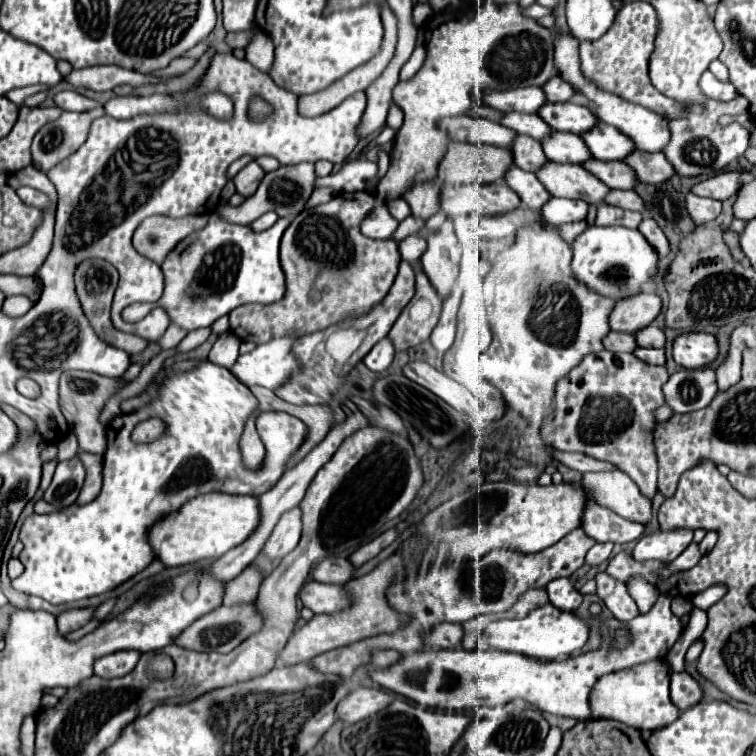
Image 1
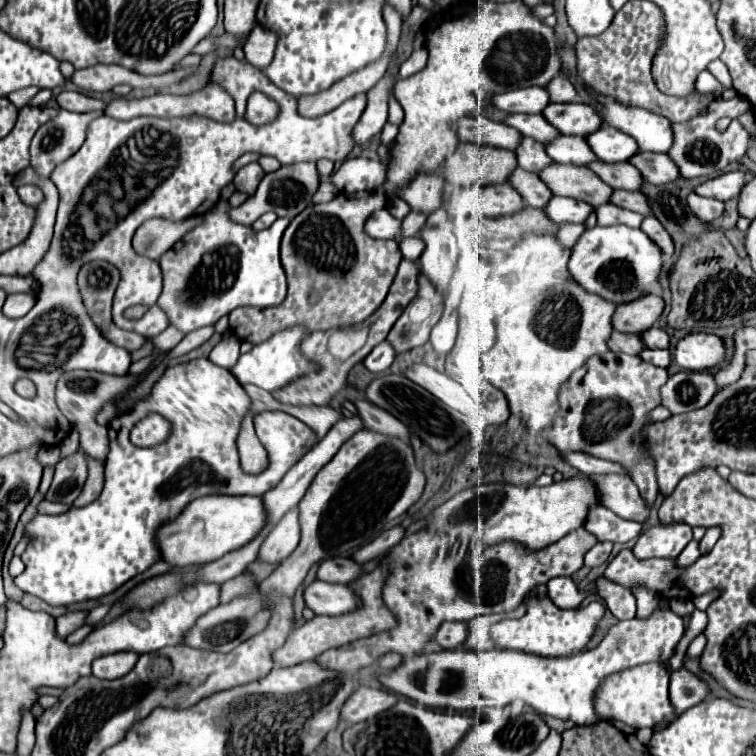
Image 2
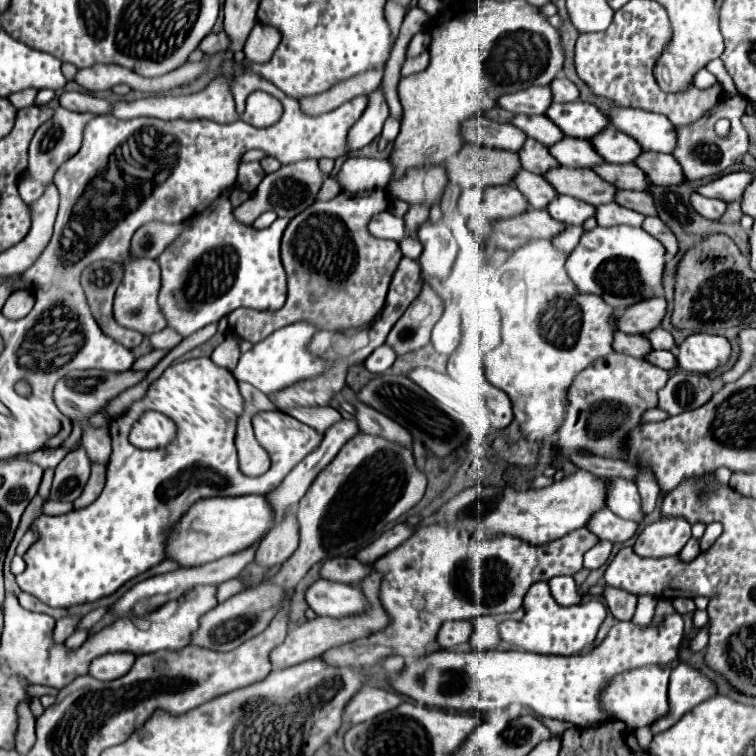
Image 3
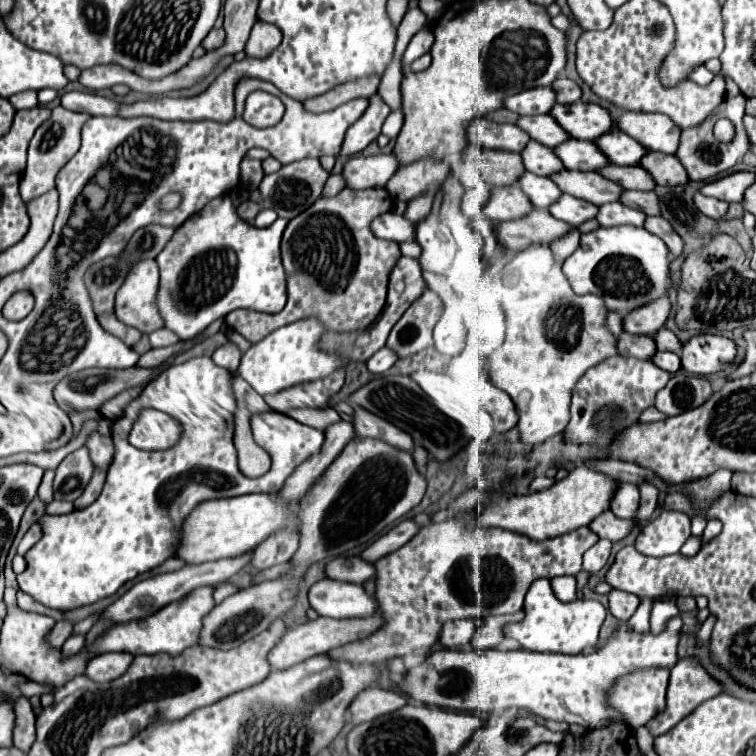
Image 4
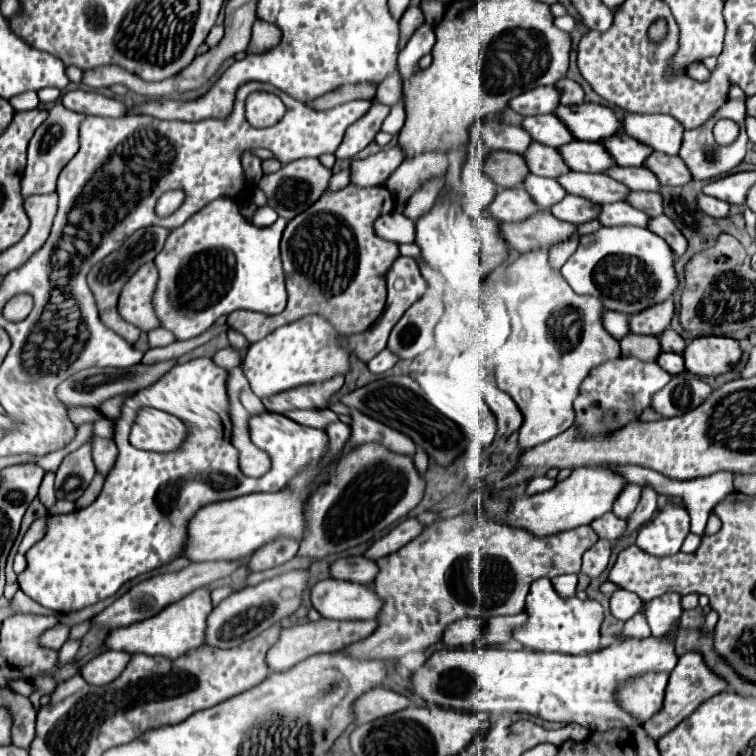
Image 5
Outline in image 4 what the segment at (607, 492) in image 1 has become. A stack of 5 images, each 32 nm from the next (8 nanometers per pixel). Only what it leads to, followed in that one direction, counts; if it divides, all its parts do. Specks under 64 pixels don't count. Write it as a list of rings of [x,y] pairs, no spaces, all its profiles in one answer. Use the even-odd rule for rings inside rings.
[[[620,482],[614,496],[612,496],[612,500],[610,500],[610,510],[620,518],[632,520],[638,512],[638,504],[640,504],[638,486],[628,484],[628,482]]]

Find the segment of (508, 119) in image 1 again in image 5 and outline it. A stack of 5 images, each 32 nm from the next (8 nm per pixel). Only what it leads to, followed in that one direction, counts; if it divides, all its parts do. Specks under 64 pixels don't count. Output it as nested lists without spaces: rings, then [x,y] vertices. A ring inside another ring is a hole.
[[[544,114],[544,116],[526,116],[522,120],[522,128],[532,136],[532,140],[558,148],[562,144],[572,142],[572,134],[564,124],[554,114]]]

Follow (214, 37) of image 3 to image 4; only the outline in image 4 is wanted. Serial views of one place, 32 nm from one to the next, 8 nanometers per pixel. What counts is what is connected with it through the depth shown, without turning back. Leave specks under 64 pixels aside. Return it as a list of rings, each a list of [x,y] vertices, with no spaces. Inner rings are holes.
[[[212,30],[204,40],[202,40],[202,48],[206,52],[212,52],[212,50],[218,50],[222,44],[224,44],[224,30]]]

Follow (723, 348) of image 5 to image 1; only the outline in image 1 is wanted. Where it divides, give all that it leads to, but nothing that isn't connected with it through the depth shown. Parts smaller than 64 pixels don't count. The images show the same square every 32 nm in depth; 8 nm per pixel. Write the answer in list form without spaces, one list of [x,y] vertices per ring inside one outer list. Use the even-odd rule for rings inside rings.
[[[686,332],[674,338],[672,358],[678,366],[684,368],[702,368],[716,360],[718,346],[712,334],[704,332]]]

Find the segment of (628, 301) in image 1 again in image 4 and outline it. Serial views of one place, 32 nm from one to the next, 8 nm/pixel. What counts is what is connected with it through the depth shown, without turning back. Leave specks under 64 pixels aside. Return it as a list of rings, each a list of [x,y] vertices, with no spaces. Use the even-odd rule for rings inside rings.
[[[664,296],[660,300],[644,304],[642,308],[630,310],[622,320],[622,328],[624,332],[630,332],[630,334],[650,336],[652,332],[658,332],[664,326],[668,314],[670,314],[670,300]]]

